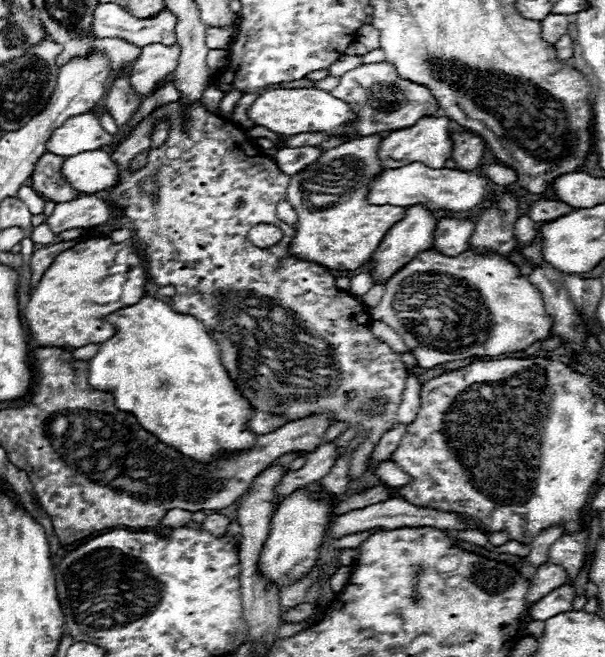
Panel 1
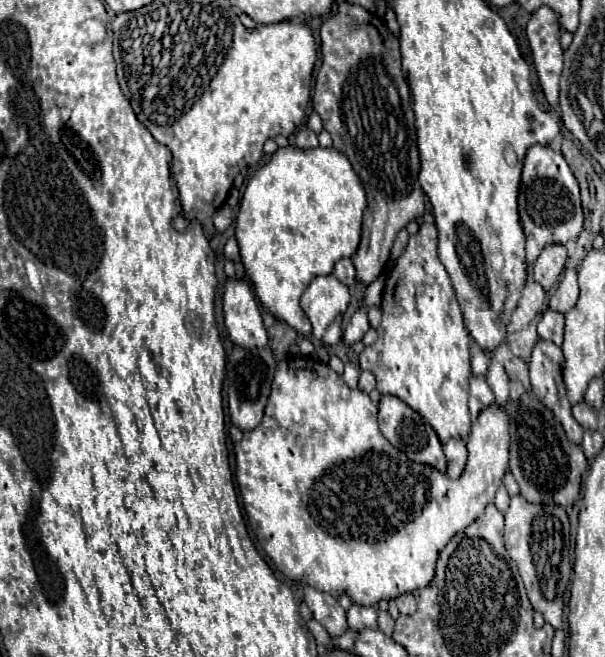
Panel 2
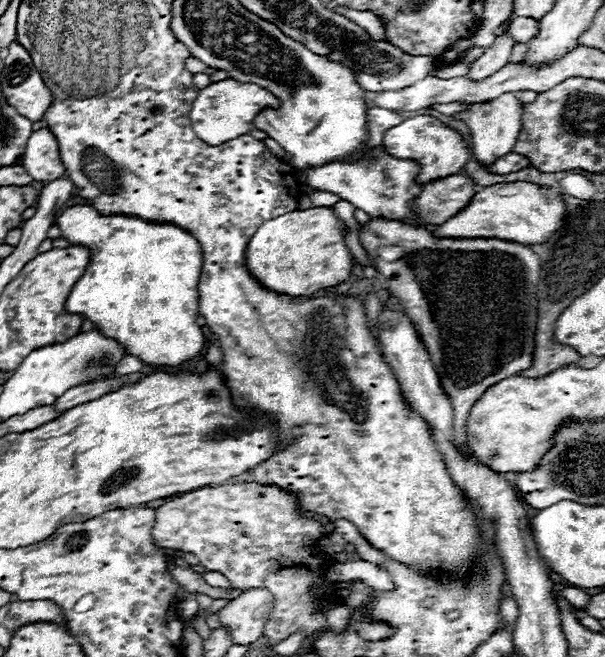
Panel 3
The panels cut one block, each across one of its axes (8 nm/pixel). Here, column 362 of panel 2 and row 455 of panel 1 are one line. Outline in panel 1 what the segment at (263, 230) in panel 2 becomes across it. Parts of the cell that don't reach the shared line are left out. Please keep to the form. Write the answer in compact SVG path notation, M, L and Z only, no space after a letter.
M144 294L140 302L106 316L106 322L114 326L116 334L102 342L96 356L88 362L88 384L92 388L110 392L116 408L132 412L140 426L152 432L160 442L198 462L208 462L220 450L238 452L252 448L256 434L246 428L246 422L254 416L254 410L236 390L220 362L220 346L210 338L200 320L194 316L176 314L168 304Z

